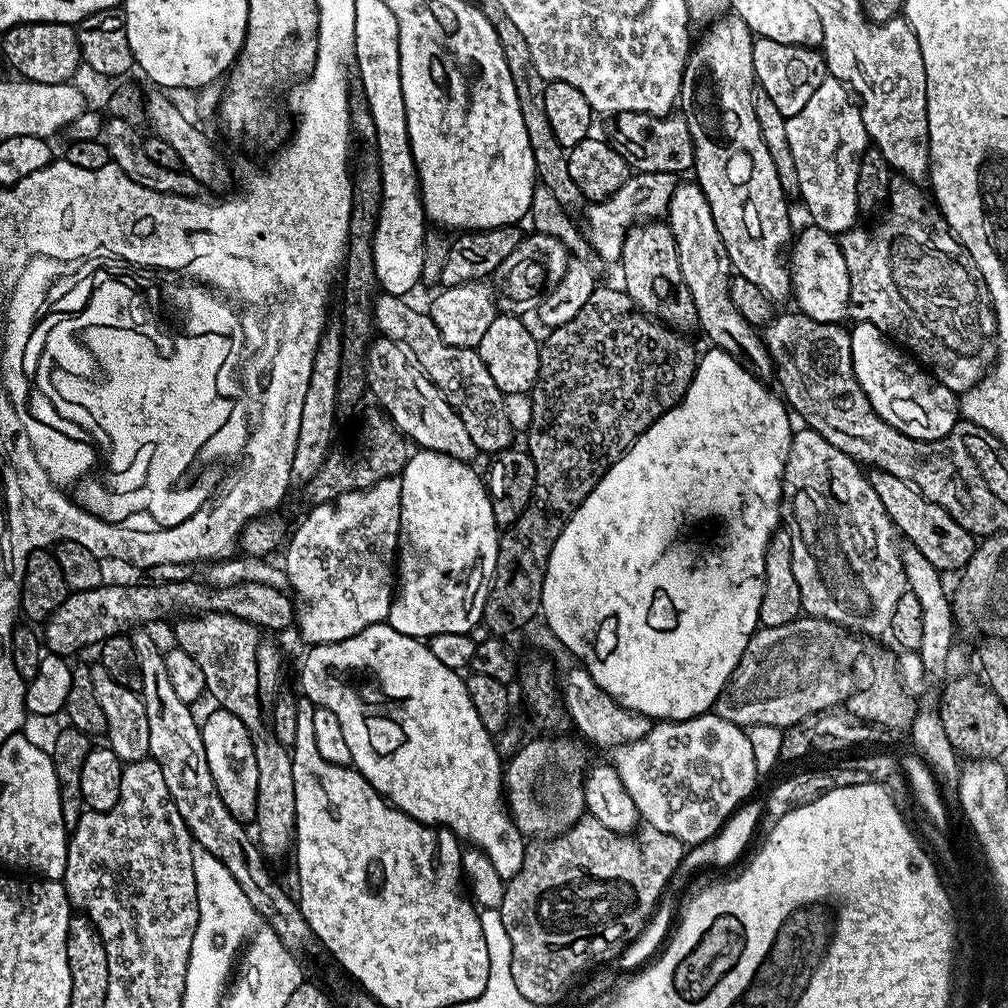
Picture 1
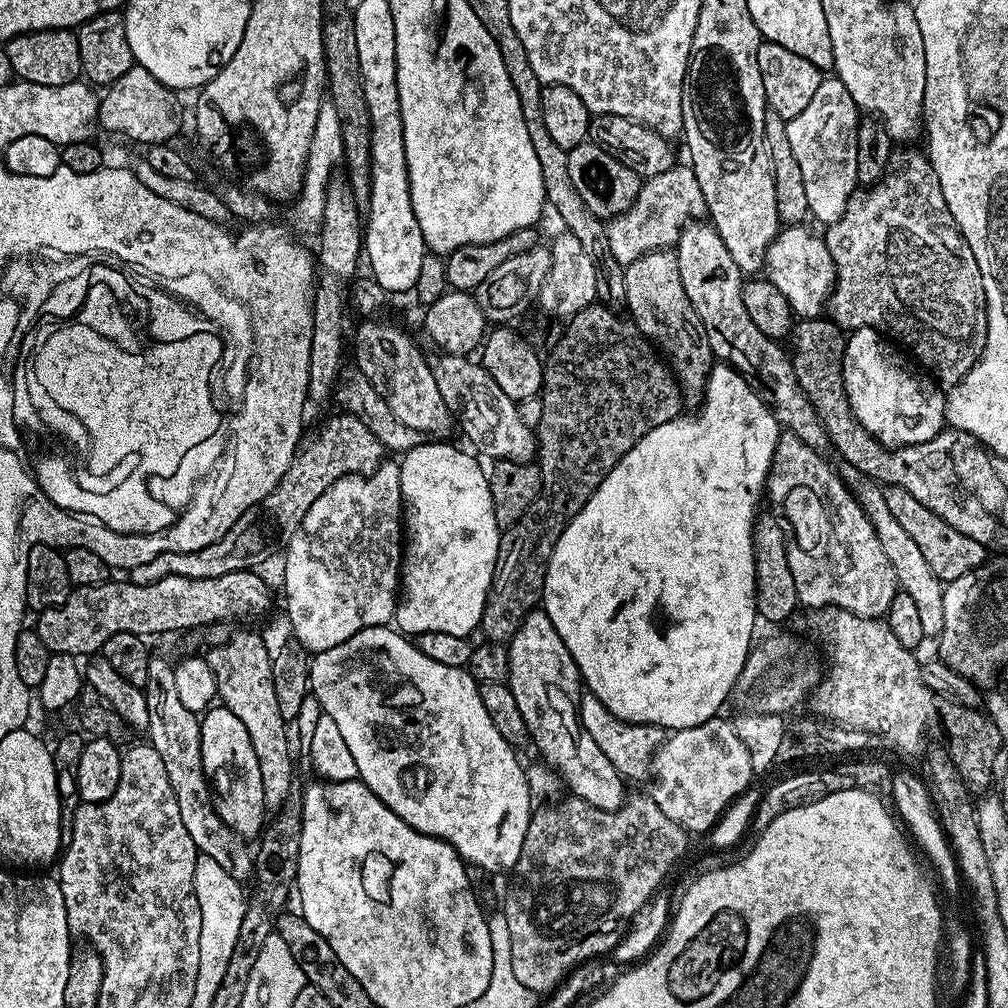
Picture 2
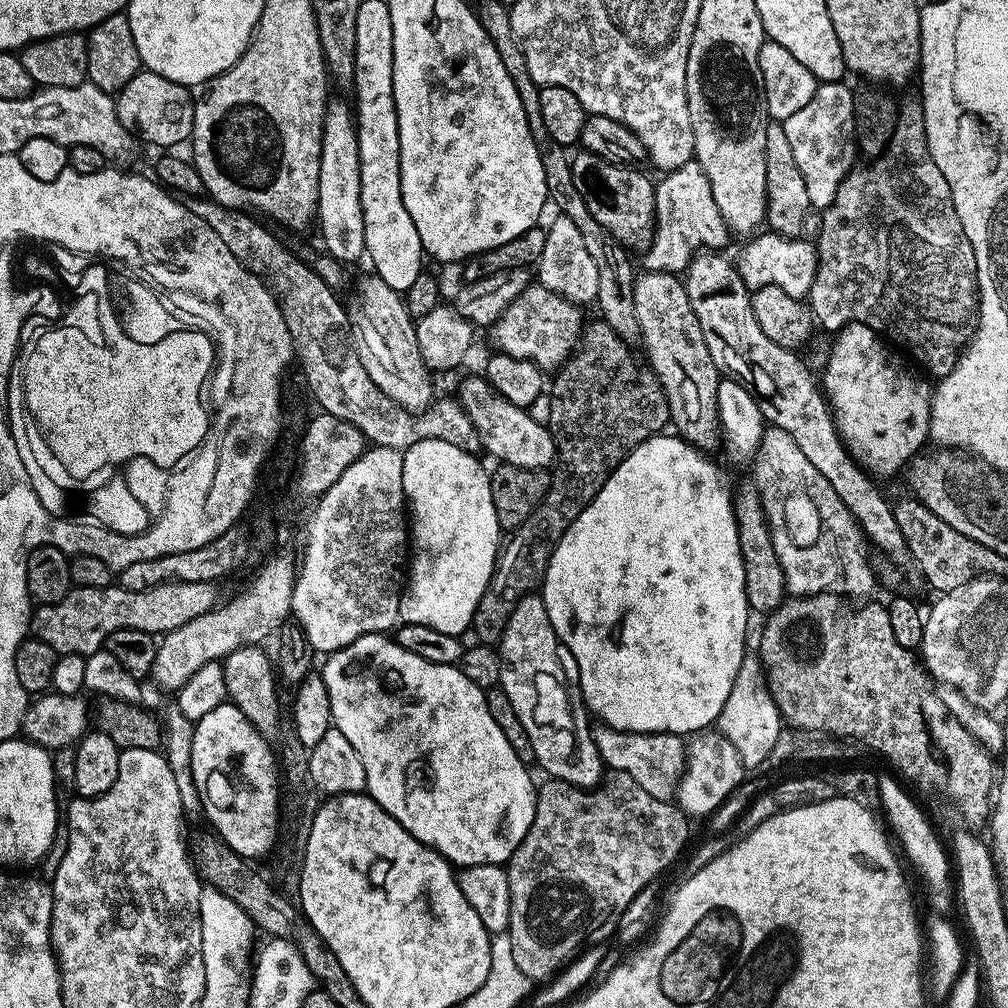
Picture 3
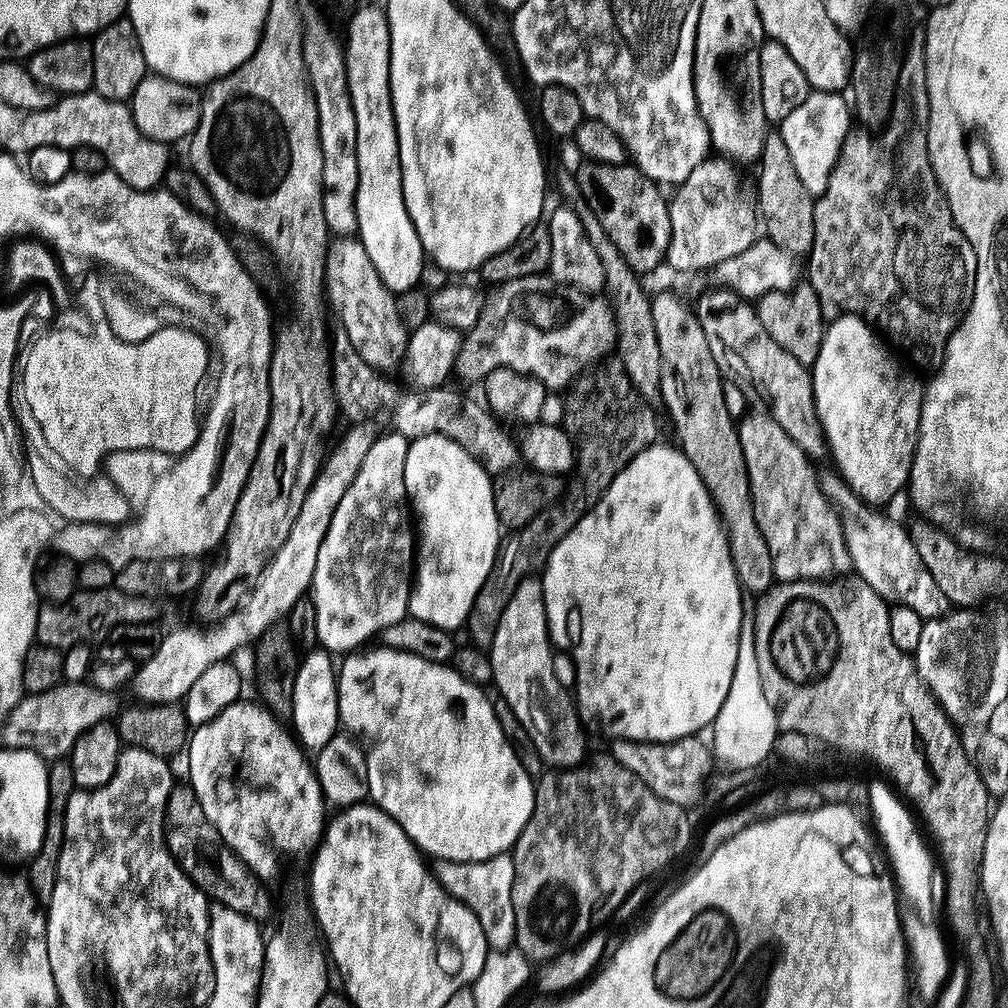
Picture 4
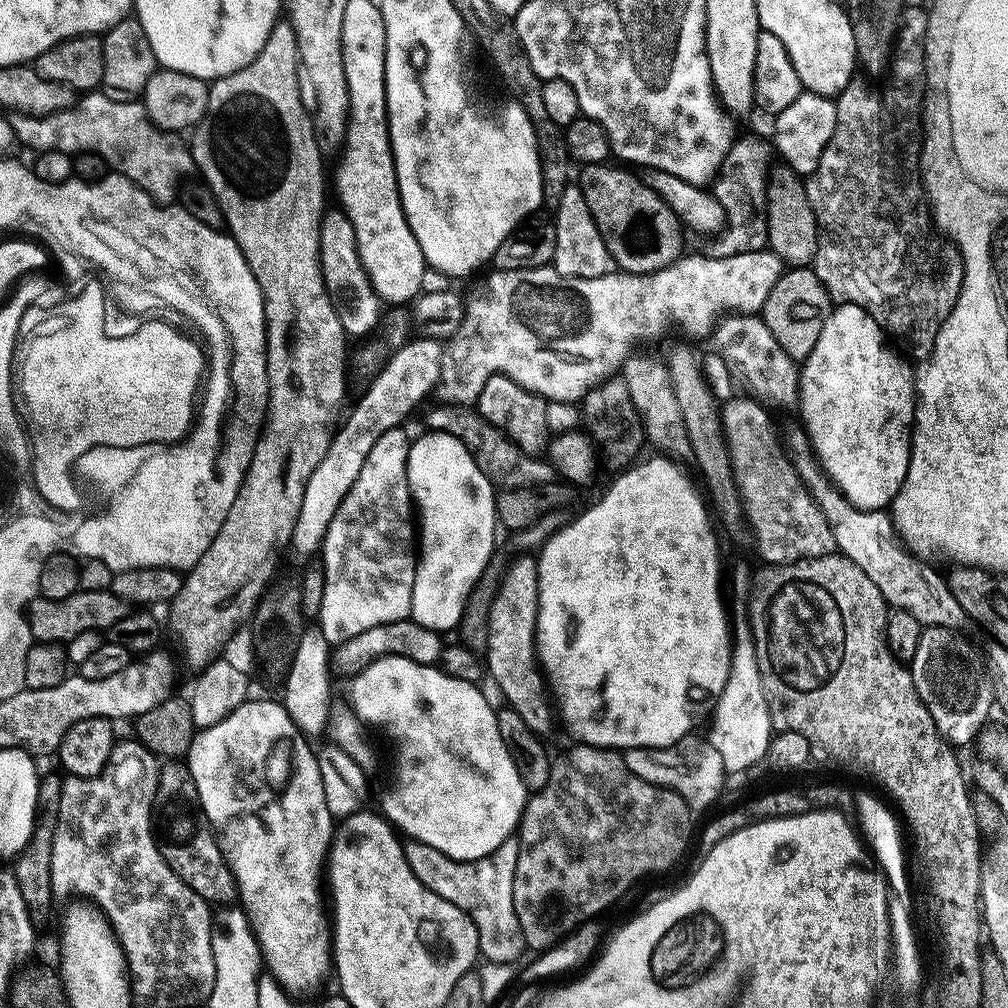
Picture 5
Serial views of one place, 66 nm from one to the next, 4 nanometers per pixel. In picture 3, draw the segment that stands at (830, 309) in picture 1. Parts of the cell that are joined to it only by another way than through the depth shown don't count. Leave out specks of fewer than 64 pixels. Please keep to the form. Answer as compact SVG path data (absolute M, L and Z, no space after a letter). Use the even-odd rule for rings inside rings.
M764 230L753 235L745 244L748 245L741 250L740 257L735 257L734 263L748 289L755 290L773 284L786 290L786 294L795 300L804 300L811 293L812 283L816 281L816 269L820 266L816 245L811 239L779 236L777 232Z

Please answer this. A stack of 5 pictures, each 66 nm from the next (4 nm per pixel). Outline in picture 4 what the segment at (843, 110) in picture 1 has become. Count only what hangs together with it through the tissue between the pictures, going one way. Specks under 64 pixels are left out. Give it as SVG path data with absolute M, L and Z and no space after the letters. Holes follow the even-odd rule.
M809 91L806 102L802 102L802 106L797 106L791 114L786 114L786 118L778 124L782 142L786 142L786 150L790 150L790 158L794 161L794 170L798 170L798 178L814 198L826 190L842 150L842 142L846 142L854 127L853 109L844 98L838 92Z

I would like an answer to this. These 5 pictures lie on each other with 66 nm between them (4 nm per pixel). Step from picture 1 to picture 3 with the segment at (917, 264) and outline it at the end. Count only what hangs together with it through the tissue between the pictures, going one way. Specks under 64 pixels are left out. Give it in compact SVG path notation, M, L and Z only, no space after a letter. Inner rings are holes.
M934 158L916 160L916 180L912 180L912 176L888 176L888 168L876 168L871 162L865 163L864 168L860 167L853 167L852 171L846 174L842 186L838 186L838 194L834 194L834 202L830 207L823 209L821 215L824 217L820 220L820 240L815 241L820 266L816 269L816 281L812 283L810 293L813 317L818 321L819 327L821 324L829 334L839 332L845 324L870 326L879 332L881 337L905 344L909 354L925 368L923 371L929 377L939 378L950 374L954 370L962 349L972 338L972 332L968 328L968 316L972 316L972 257L975 256L974 252L969 252L970 242L962 230L962 222L958 216L952 216L954 204L948 204L950 182L940 180L942 170L938 170L938 166L934 166Z

